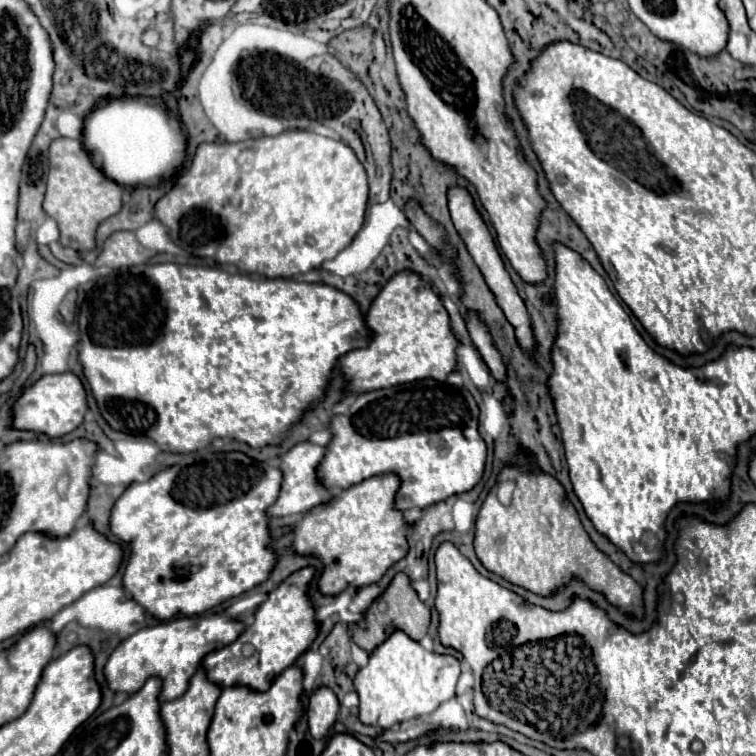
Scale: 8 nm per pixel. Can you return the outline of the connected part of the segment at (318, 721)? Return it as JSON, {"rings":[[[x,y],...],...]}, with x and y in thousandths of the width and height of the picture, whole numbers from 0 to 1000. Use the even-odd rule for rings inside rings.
{"rings":[[[422,909],[409,922],[406,935],[406,954],[409,954],[409,970],[417,978],[427,978],[438,959],[443,956],[448,943],[448,927],[443,917],[435,909]]]}

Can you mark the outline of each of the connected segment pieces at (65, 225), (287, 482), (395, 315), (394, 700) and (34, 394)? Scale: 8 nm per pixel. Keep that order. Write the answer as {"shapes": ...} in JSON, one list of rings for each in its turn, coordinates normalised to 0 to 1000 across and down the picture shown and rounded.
{"shapes":[[[[78,181],[65,194],[65,231],[57,276],[78,298],[81,324],[99,332],[126,327],[126,306],[134,292],[160,276],[163,250],[149,237],[139,234],[118,210],[107,187]]],[[[406,583],[393,586],[380,599],[372,602],[372,615],[369,615],[369,620],[374,626],[372,652],[369,652],[366,663],[353,673],[353,684],[377,684],[377,681],[390,681],[390,679],[406,679],[417,668],[438,660],[435,649],[417,634],[417,618],[427,607],[427,602],[430,602],[430,591],[422,591],[422,589],[414,589]]],[[[533,358],[515,369],[493,396],[483,417],[483,430],[493,440],[488,456],[467,462],[448,475],[459,507],[454,520],[459,522],[522,512],[552,501],[589,504],[602,485],[607,451],[599,443],[594,417],[573,380],[546,358]]],[[[522,835],[499,858],[491,861],[488,877],[478,882],[467,898],[470,914],[478,925],[475,951],[483,959],[501,959],[515,964],[520,956],[567,946],[586,927],[602,922],[607,890],[610,882],[599,866],[570,864],[533,835]]],[[[97,493],[57,496],[44,509],[30,515],[30,520],[17,533],[15,565],[25,570],[46,570],[65,578],[83,578],[107,562],[115,546],[115,525],[110,507]]]]}

